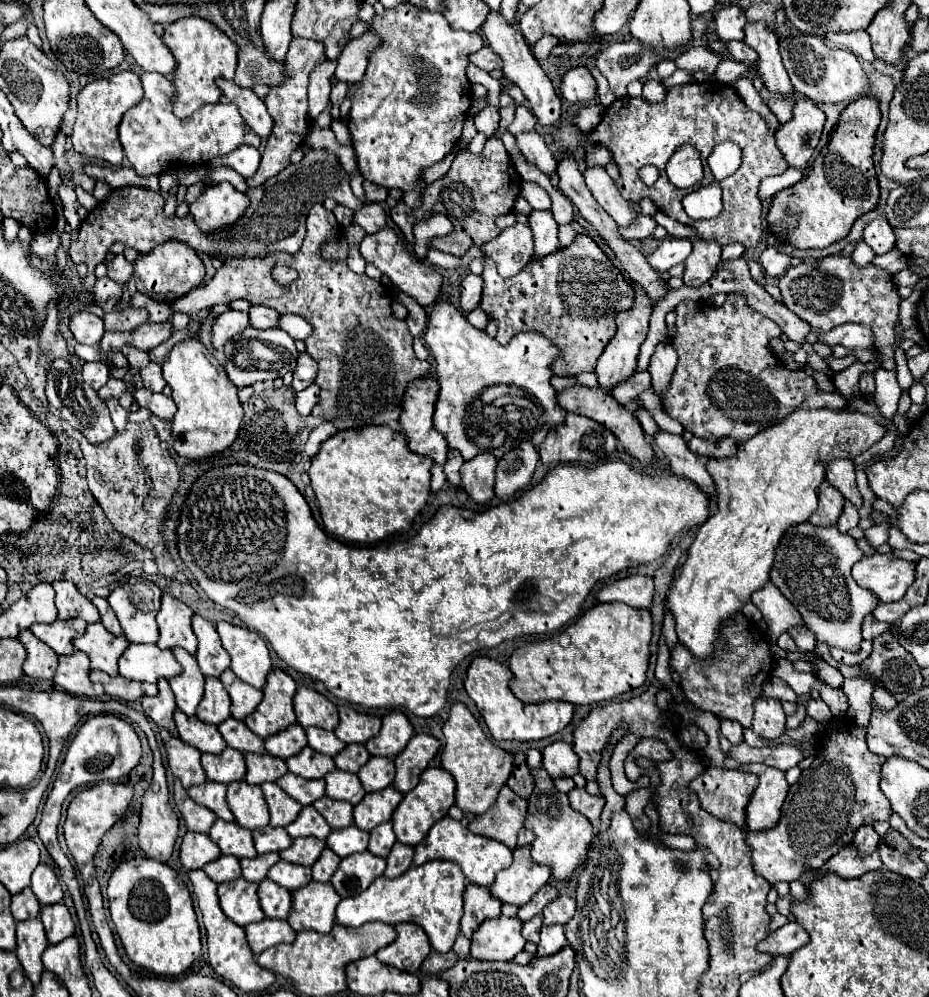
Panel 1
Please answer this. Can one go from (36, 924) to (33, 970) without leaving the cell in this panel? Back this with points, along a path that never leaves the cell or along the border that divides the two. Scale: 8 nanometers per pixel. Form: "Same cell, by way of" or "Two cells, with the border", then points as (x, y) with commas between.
Same cell, by way of (31, 943)

